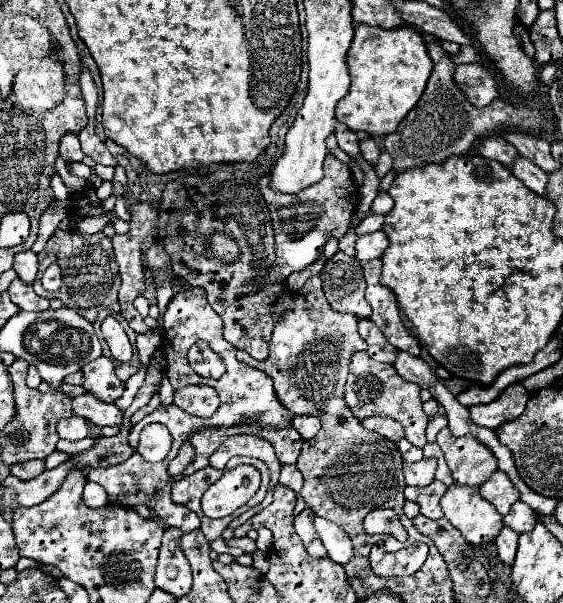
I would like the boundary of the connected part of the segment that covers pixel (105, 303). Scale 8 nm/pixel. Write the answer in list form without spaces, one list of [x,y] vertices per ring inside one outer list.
[[[57,228],[55,234],[49,238],[47,246],[37,254],[39,258],[39,278],[43,276],[45,268],[51,264],[59,264],[61,266],[61,288],[57,292],[47,292],[45,290],[45,298],[59,298],[63,302],[63,306],[73,308],[75,312],[83,314],[89,322],[95,322],[99,310],[109,308],[109,310],[117,310],[117,292],[121,286],[121,278],[119,278],[119,266],[115,262],[115,254],[113,254],[113,246],[111,240],[103,234],[91,234],[91,236],[83,236],[77,230],[61,230]]]

